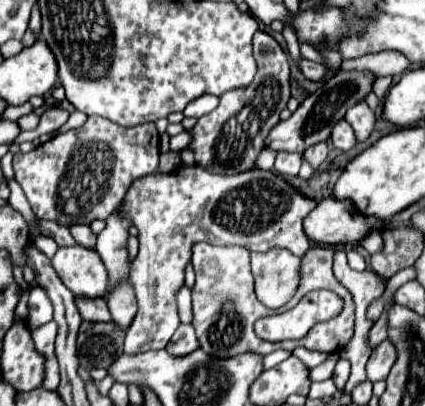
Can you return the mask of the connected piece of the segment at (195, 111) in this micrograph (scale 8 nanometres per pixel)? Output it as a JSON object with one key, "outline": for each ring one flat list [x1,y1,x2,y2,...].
{"outline":[[203,95,203,97,199,97,199,99,195,99,195,101,191,101,187,107,185,107,185,117,203,117,203,115,207,115,207,111,211,111,211,109,215,109,217,107,217,97,209,97,209,95]]}

